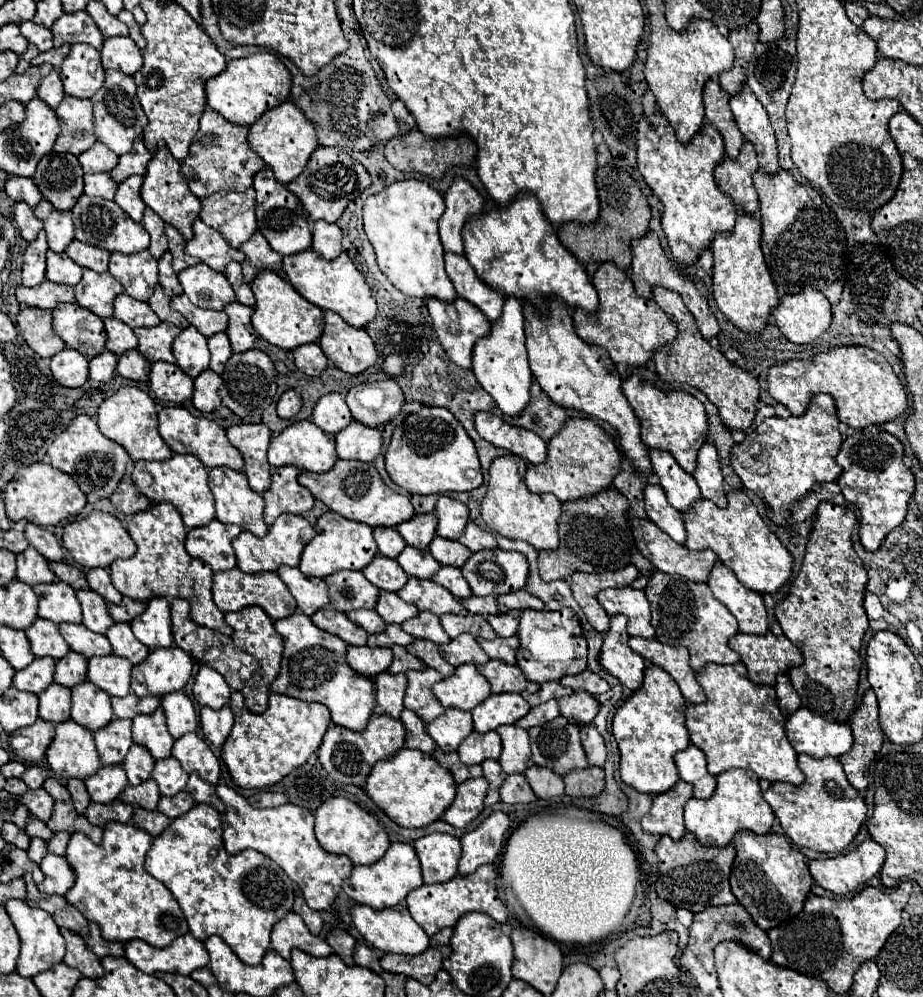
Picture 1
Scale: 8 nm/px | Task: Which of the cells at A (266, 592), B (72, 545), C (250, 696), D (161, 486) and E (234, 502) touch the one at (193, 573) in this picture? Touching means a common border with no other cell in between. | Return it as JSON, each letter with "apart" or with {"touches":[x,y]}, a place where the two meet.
{"A":{"touches":[212,595]},"B":{"touches":[129,556]},"C":{"touches":[201,624]},"D":{"touches":[176,508]},"E":"apart"}

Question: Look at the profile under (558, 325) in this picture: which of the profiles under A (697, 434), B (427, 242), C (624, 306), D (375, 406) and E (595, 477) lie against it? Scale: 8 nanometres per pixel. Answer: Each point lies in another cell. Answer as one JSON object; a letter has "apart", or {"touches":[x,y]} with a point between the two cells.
{"A":{"touches":[635,415]},"B":"apart","C":{"touches":[587,341]},"D":"apart","E":{"touches":[618,448]}}

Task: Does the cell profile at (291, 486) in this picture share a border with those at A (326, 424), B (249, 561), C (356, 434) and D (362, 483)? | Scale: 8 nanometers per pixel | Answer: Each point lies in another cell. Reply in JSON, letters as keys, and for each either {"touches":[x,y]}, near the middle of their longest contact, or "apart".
{"A":"apart","B":{"touches":[284,513]},"C":"apart","D":{"touches":[305,486]}}

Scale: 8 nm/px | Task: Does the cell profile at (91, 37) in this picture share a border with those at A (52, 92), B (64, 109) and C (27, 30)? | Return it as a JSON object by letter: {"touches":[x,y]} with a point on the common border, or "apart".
{"A":"apart","B":"apart","C":{"touches":[52,36]}}

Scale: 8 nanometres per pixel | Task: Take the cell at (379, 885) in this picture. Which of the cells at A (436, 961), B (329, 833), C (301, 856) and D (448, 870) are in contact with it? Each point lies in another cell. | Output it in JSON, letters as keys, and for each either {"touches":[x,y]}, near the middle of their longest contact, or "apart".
{"A":"apart","B":{"touches":[375,860]},"C":{"touches":[346,878]},"D":{"touches":[419,863]}}

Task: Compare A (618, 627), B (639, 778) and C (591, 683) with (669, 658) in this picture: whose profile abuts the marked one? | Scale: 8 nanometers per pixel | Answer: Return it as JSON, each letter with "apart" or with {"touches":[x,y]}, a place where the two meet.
{"A":{"touches":[636,652]},"B":{"touches":[672,678]},"C":"apart"}

